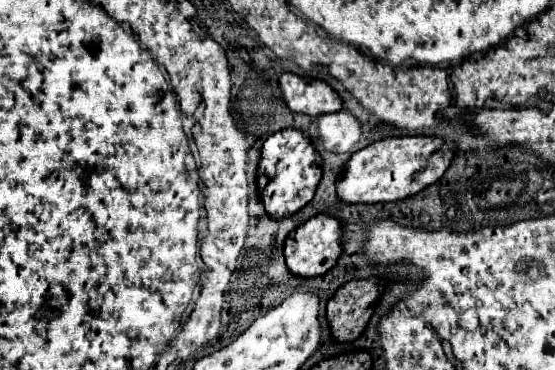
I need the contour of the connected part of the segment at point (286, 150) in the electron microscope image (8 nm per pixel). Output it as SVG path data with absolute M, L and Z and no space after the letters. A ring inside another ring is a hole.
M284 129L270 135L264 141L256 173L258 177L266 177L266 185L260 191L260 201L266 213L272 219L286 219L312 199L316 191L316 183L320 181L320 175L322 175L322 159L312 147L306 133L296 129Z

